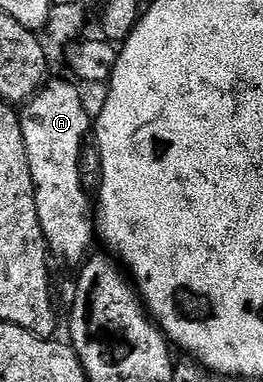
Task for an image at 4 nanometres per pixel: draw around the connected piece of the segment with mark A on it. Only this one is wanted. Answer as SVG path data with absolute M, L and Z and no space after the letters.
M47 81L42 89L21 107L22 135L24 148L28 152L28 168L32 172L36 212L40 216L40 228L46 237L51 255L73 268L81 267L91 253L90 241L96 238L96 222L92 217L92 198L82 191L82 141L92 130L92 114L86 111L82 94L73 86L75 83Z

